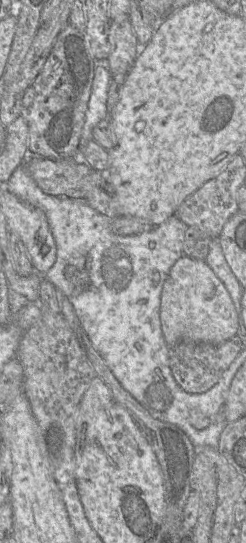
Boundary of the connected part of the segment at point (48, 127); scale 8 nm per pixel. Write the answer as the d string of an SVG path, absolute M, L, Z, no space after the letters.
M68 24L59 33L40 73L26 89L21 116L28 125L28 154L48 159L73 159L79 155L94 79L94 58L85 32Z

